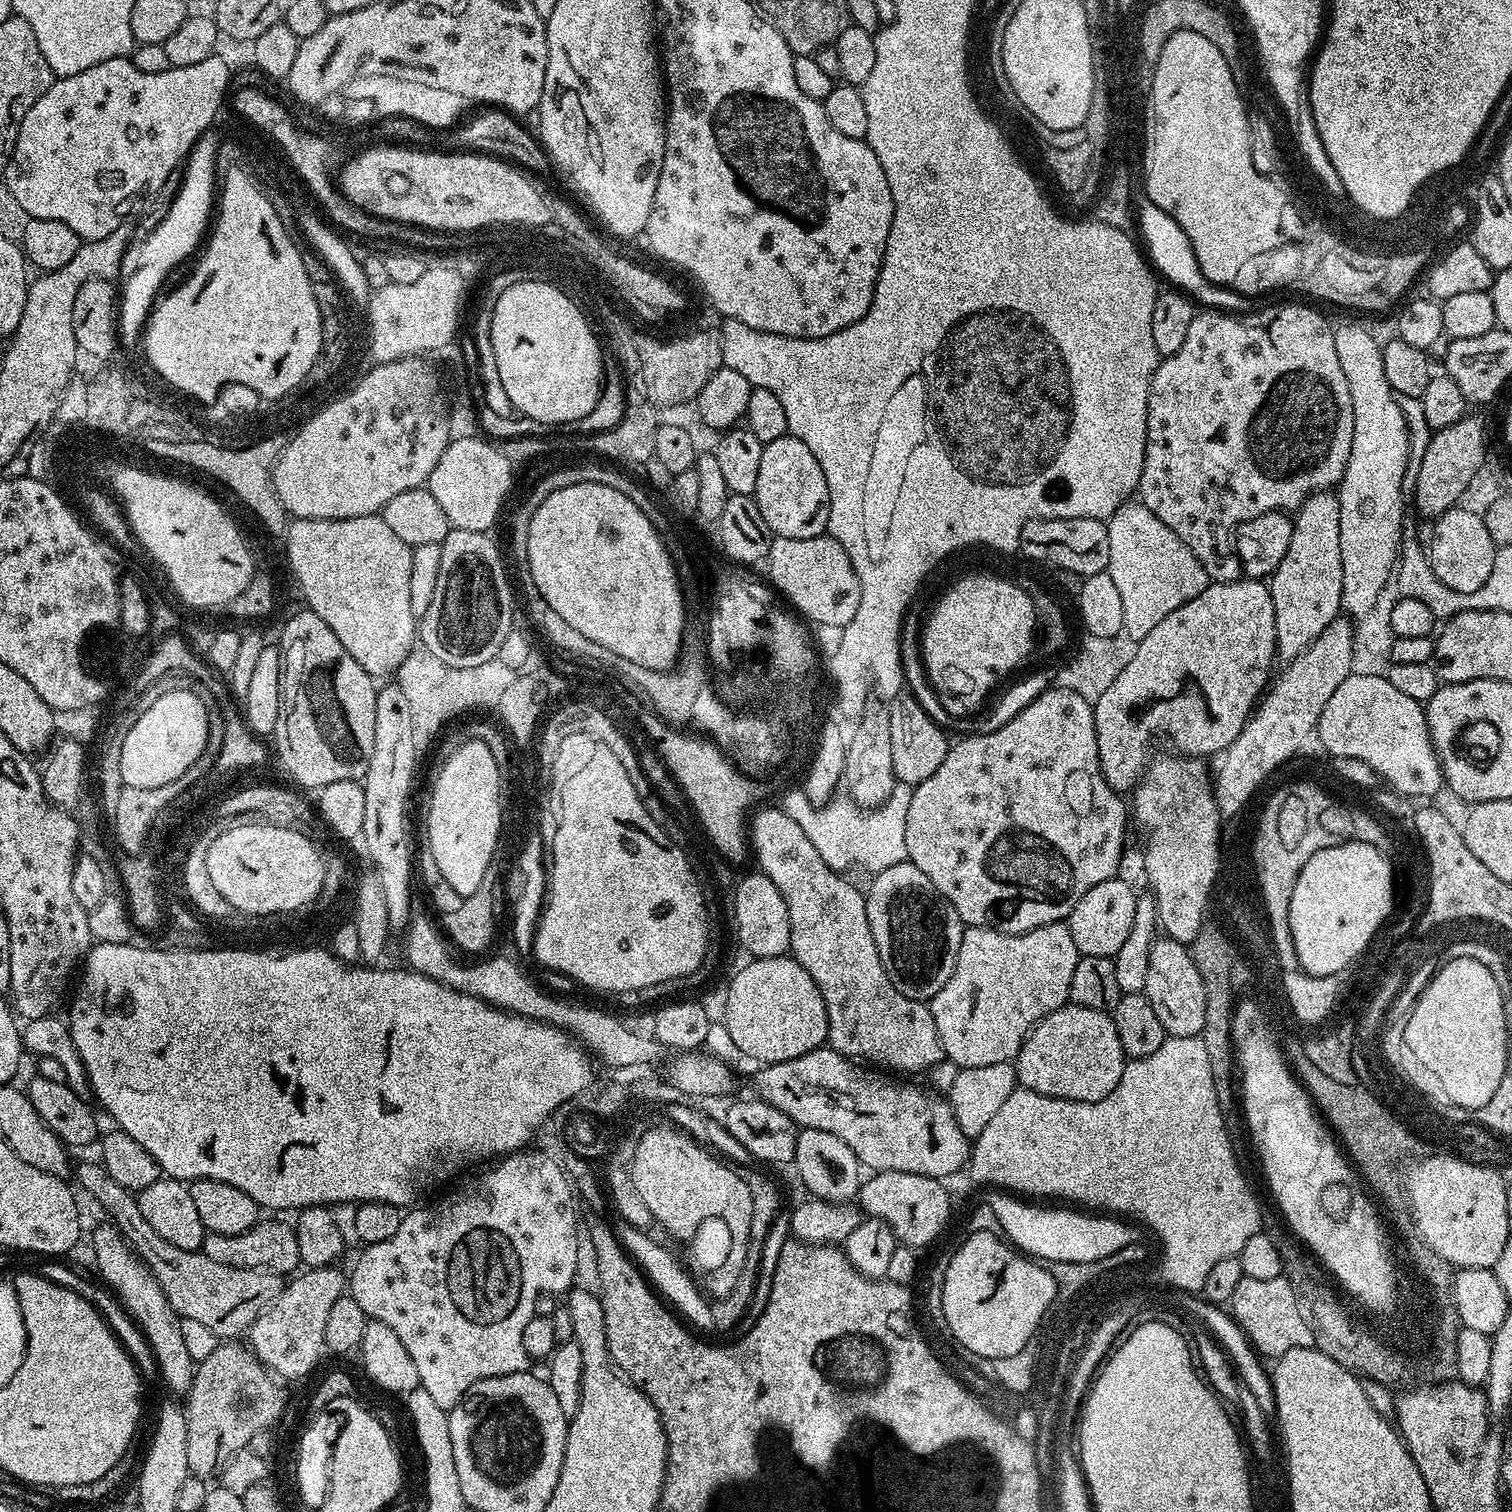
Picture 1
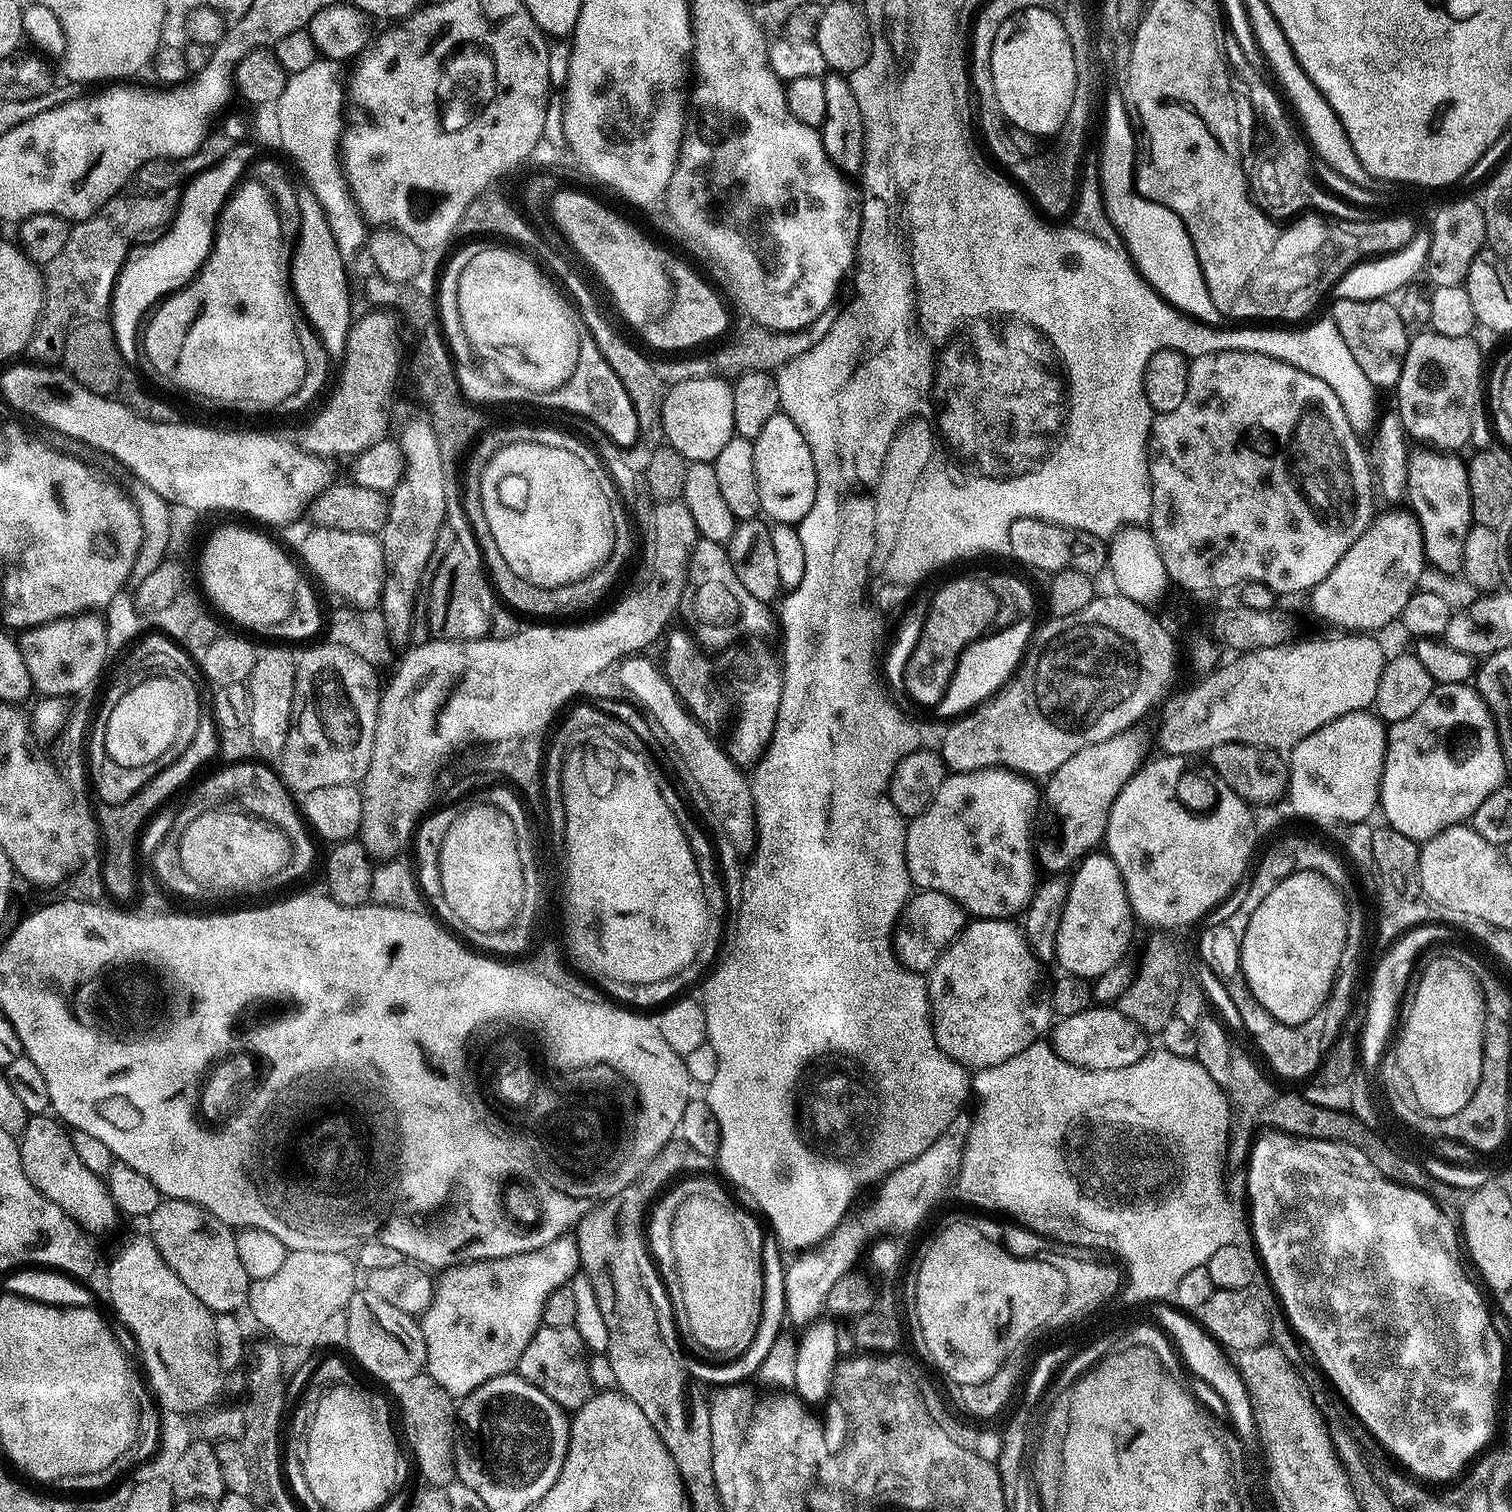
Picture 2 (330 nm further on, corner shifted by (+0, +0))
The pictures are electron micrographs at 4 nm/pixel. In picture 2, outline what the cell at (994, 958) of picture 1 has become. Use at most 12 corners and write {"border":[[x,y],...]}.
{"border":[[973,919],[927,973],[938,1046],[965,1070],[1054,1024],[1023,931]]}

